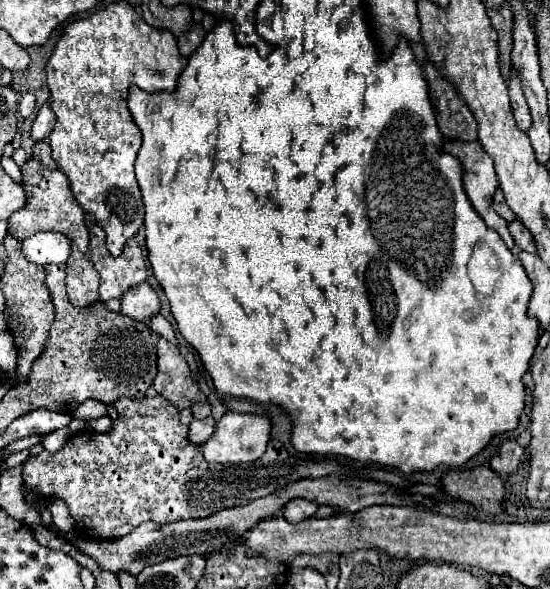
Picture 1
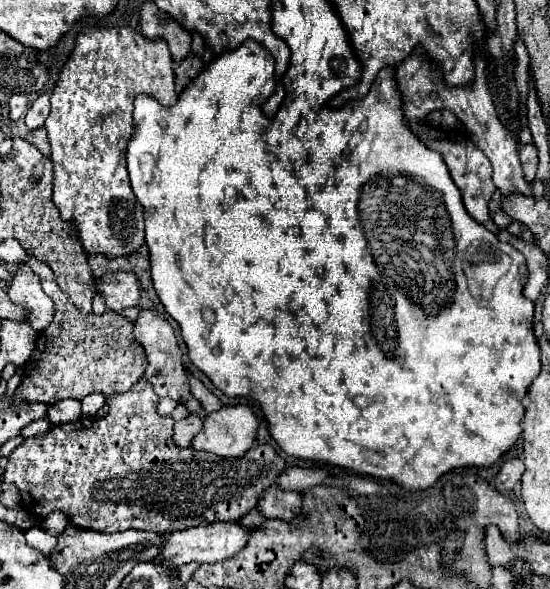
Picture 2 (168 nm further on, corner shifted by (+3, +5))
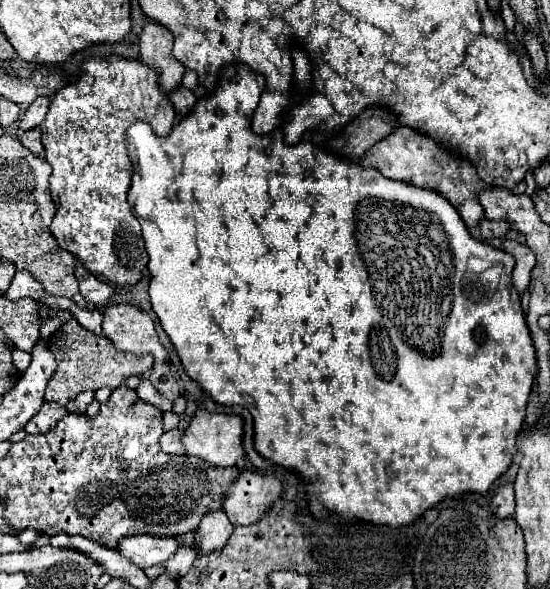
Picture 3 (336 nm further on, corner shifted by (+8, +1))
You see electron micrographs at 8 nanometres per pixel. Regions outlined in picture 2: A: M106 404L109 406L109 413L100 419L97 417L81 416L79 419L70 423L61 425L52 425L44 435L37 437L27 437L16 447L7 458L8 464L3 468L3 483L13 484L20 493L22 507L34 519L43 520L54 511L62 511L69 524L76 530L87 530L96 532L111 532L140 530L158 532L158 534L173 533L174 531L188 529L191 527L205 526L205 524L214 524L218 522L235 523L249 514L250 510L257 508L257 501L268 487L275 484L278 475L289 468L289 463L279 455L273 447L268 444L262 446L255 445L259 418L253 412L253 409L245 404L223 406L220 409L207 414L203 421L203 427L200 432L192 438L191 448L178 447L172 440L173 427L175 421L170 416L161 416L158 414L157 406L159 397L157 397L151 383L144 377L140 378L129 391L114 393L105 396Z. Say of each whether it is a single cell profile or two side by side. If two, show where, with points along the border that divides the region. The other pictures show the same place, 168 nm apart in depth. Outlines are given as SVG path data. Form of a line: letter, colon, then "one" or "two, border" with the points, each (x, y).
A: two, border (254, 444), (244, 454), (230, 458), (222, 457), (206, 450), (191, 448)

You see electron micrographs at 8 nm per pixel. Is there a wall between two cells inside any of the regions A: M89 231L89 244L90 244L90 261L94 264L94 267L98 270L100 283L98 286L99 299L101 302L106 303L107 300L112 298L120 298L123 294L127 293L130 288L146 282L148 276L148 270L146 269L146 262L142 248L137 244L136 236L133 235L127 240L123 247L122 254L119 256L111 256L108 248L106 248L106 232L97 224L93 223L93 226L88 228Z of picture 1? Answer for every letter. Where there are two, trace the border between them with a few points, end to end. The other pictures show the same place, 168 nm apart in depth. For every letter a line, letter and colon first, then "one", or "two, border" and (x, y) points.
A: one

